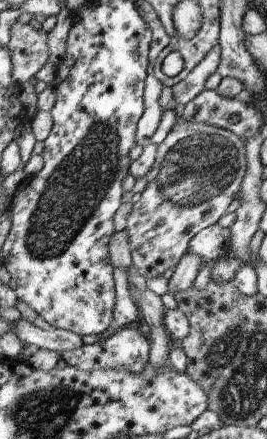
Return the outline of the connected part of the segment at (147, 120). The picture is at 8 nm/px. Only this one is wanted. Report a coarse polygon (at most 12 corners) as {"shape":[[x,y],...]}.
{"shape":[[149,72],[145,113],[137,124],[137,145],[147,147],[161,121],[164,85]]}

